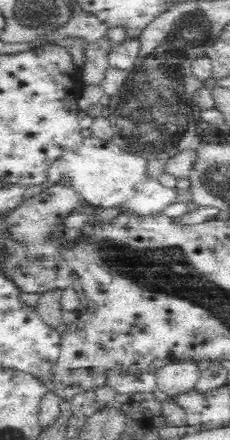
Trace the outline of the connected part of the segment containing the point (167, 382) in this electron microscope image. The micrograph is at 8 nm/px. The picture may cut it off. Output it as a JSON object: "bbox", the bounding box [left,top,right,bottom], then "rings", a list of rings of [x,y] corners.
{"bbox":[156,362,200,397],"rings":[[[174,362],[156,372],[157,388],[169,397],[187,394],[195,389],[200,376],[196,362]]]}

